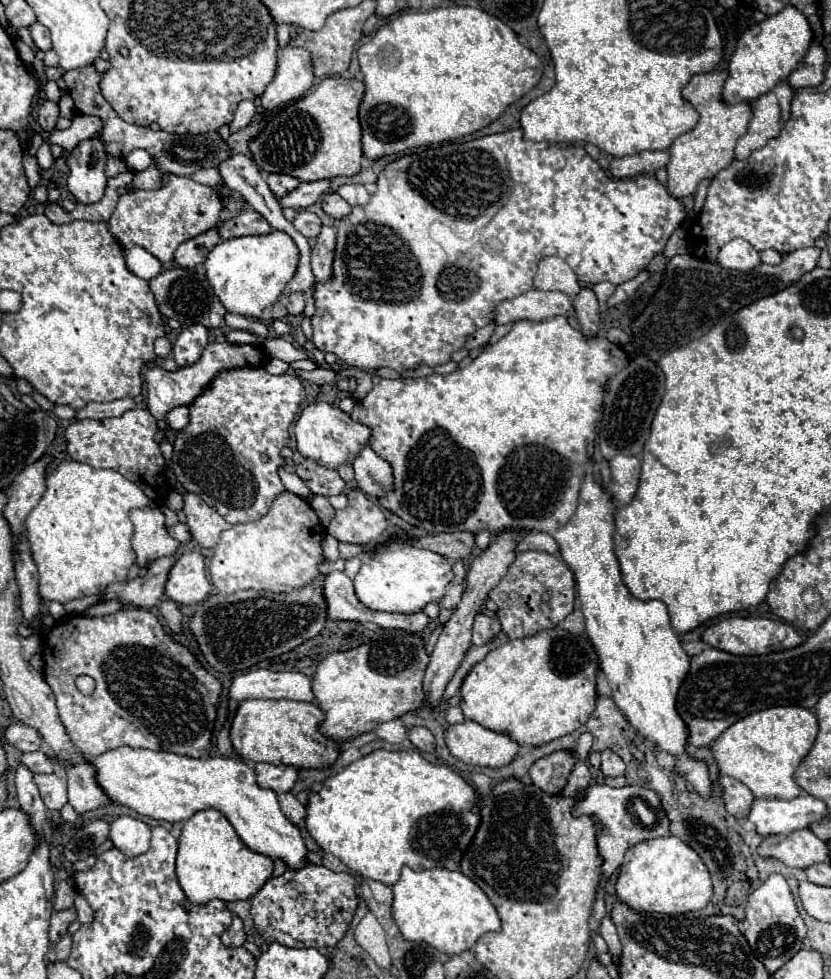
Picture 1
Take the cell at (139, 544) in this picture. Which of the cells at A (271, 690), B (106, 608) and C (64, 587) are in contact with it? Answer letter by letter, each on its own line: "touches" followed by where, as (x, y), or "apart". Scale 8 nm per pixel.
A: apart
B: apart
C: touches (133, 528)

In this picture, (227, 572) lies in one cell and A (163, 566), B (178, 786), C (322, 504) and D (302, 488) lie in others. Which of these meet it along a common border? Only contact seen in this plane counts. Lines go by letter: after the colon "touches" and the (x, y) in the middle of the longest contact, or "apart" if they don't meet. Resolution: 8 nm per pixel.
A: apart
B: apart
C: touches (317, 516)
D: touches (293, 492)

